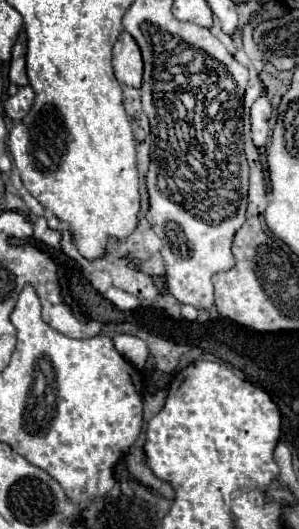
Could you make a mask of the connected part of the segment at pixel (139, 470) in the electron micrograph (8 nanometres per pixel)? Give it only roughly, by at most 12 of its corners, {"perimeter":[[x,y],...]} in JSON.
{"perimeter":[[144,432],[126,454],[128,472],[172,500],[174,490],[158,480],[144,460]]}

